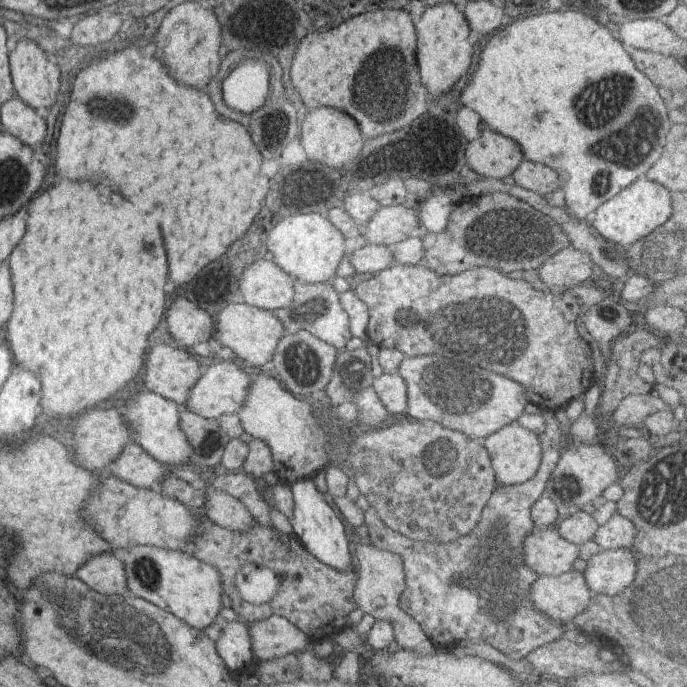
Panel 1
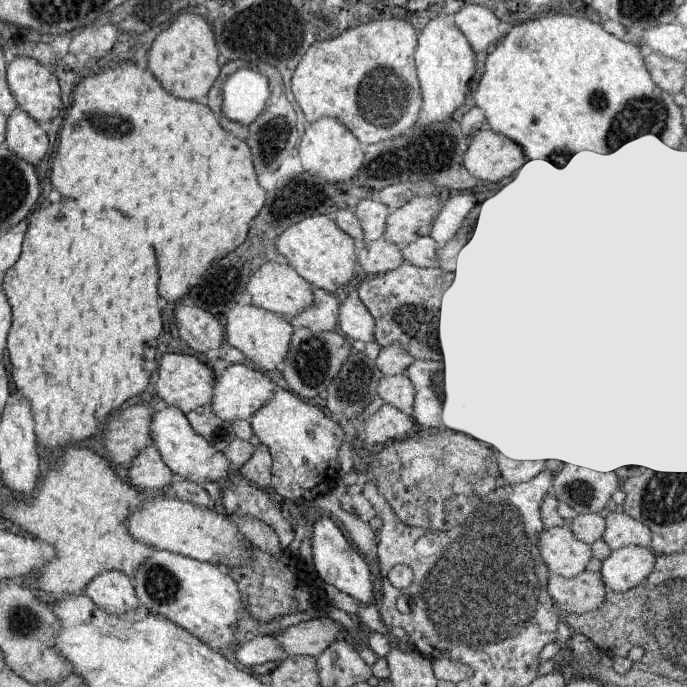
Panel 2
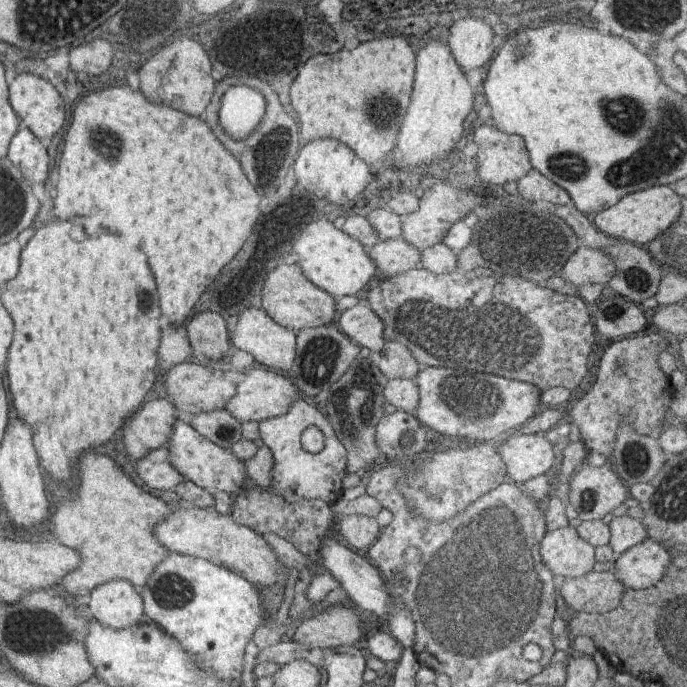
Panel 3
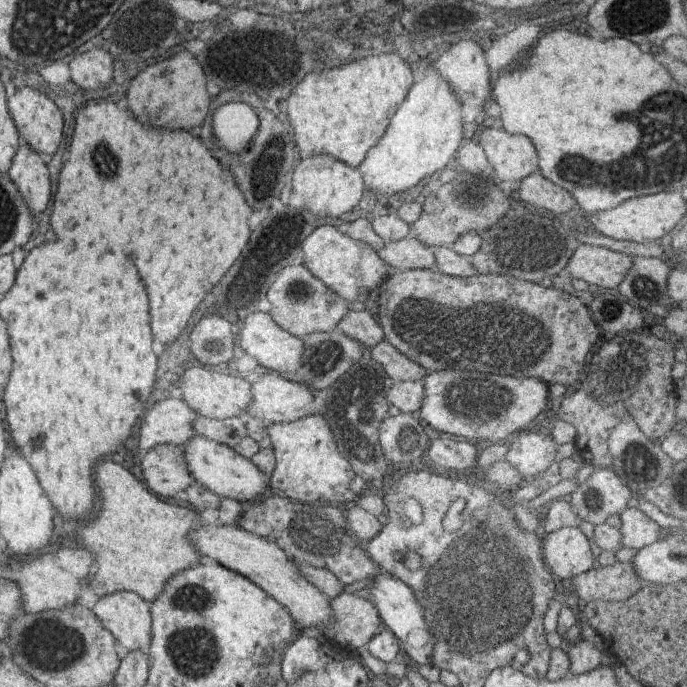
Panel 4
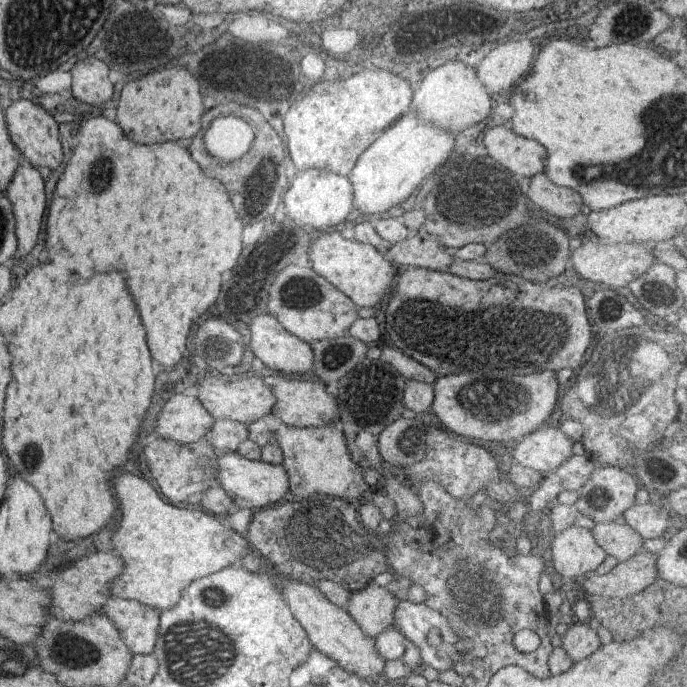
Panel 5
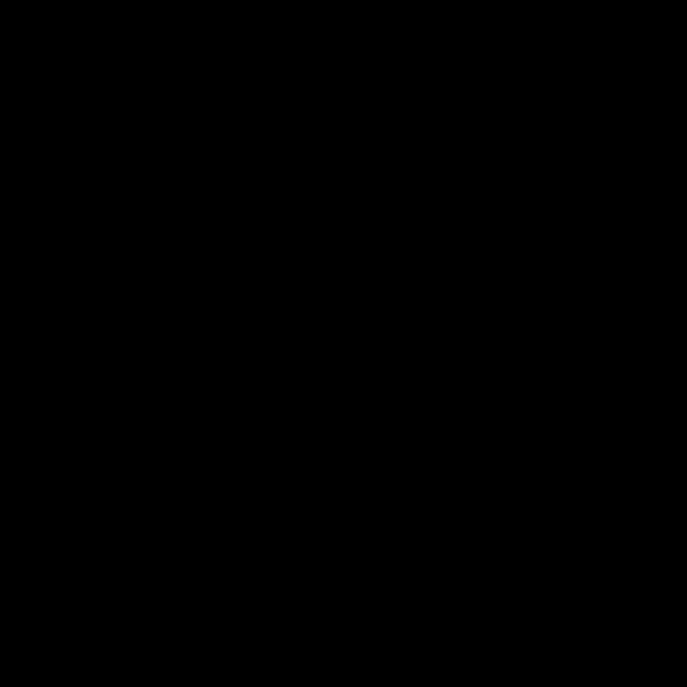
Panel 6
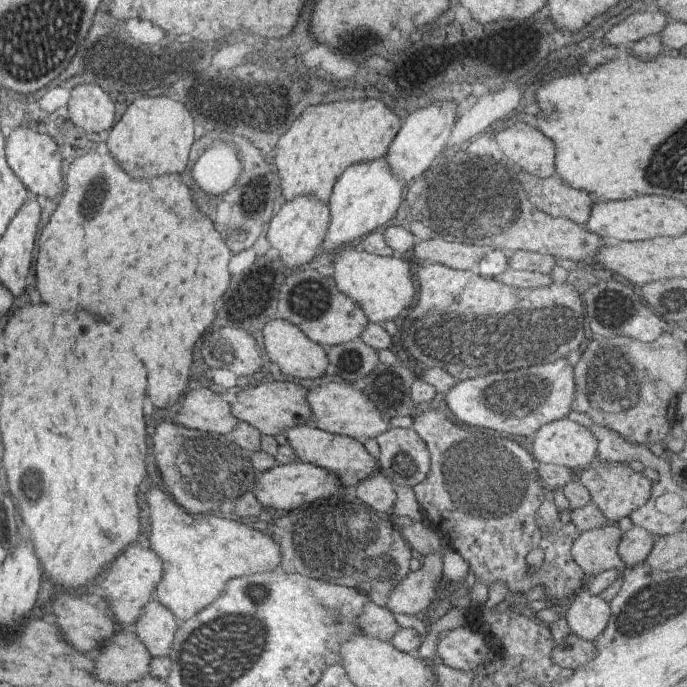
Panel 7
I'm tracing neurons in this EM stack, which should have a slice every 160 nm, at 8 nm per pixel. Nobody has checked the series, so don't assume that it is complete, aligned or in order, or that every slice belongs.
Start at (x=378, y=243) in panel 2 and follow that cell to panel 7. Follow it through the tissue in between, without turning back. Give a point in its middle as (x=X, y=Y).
(x=461, y=257)

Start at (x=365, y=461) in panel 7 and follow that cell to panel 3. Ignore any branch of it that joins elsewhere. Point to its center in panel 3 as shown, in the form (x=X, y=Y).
(x=297, y=476)

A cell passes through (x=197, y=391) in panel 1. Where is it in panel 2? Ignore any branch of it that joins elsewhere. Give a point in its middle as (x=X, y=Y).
(x=240, y=392)

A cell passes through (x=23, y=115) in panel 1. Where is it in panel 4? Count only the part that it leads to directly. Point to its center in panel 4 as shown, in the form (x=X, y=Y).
(x=28, y=172)

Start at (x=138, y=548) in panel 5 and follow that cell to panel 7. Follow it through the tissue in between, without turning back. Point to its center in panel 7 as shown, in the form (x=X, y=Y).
(x=200, y=554)

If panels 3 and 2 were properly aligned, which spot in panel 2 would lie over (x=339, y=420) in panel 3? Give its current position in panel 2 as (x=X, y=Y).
(x=339, y=420)

